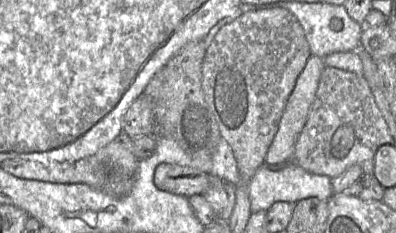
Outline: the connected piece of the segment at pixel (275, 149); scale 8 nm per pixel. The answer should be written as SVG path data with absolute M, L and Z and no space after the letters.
M311 55L298 76L265 157L265 164L286 164L292 161L295 144L303 130L325 65L323 58Z

